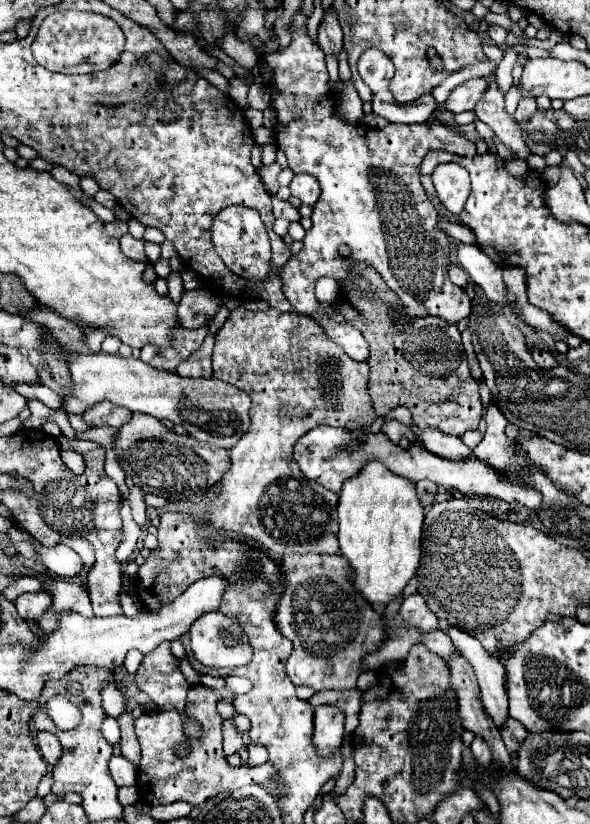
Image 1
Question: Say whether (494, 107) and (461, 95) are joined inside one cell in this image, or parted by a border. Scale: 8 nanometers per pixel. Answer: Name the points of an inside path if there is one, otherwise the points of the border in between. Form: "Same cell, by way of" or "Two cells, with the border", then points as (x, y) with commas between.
Two cells, with the border (474, 111), (476, 104), (480, 101), (481, 95), (484, 95), (485, 89), (487, 87), (487, 82), (484, 78)

